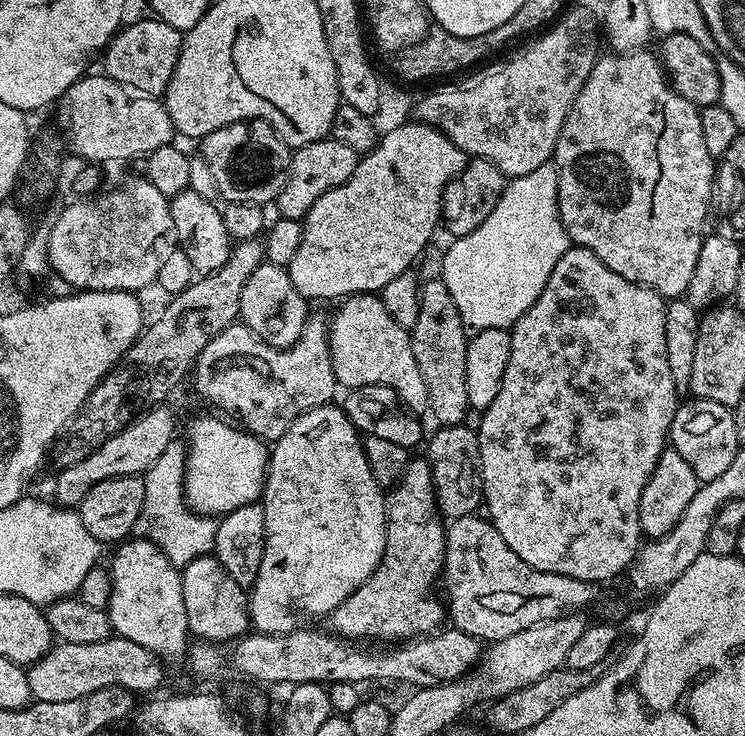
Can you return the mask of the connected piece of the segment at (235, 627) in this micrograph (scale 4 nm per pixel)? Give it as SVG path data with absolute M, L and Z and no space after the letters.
M209 554L194 558L194 562L183 565L180 573L182 578L182 602L186 602L186 618L188 631L193 637L213 642L235 642L249 631L248 619L249 593L216 560Z

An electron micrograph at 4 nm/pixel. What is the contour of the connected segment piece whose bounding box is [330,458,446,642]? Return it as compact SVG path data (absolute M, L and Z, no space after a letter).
M409 459L402 478L387 493L386 518L386 546L378 566L331 614L330 628L337 636L357 642L403 642L427 636L445 623L445 605L432 591L437 591L444 570L446 524L436 505L427 459Z

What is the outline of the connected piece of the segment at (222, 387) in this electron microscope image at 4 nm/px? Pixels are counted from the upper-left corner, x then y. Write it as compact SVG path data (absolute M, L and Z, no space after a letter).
M316 314L309 315L306 326L302 330L302 334L298 338L298 342L294 342L289 348L275 348L267 344L262 338L258 338L258 334L254 334L254 330L250 330L243 324L243 322L237 322L231 324L226 330L222 330L218 335L208 342L208 345L202 350L200 357L196 359L194 365L194 380L196 376L196 392L205 400L208 404L213 404L216 409L219 410L225 417L231 418L237 425L243 427L245 432L250 432L254 436L259 436L261 440L265 442L275 442L279 436L286 434L286 430L290 427L294 421L302 414L306 414L306 410L314 410L318 406L323 404L331 404L337 399L338 385L336 383L336 375L334 374L334 366L332 365L332 359L330 358L330 342L328 341L328 325L329 321L324 320Z

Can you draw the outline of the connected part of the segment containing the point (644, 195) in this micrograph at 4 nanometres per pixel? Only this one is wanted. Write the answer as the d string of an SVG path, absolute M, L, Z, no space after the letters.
M637 50L607 54L608 56L601 55L596 65L590 70L582 90L578 90L570 114L566 114L566 122L562 122L562 134L558 134L558 146L554 157L554 167L558 178L558 214L569 241L575 247L590 250L598 258L602 258L602 262L606 262L606 266L610 266L614 274L622 274L622 278L646 286L662 297L680 298L685 295L687 286L690 285L690 278L693 277L702 233L705 231L703 230L704 219L707 216L709 219L710 209L714 204L717 161L710 154L710 150L706 150L700 109L695 104L686 102L686 98L682 98L682 94L676 92L665 73L659 55L655 51L648 51Z

